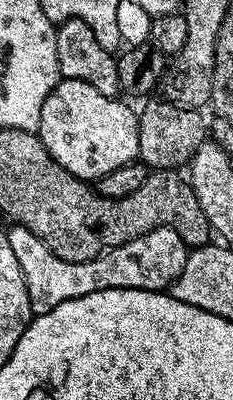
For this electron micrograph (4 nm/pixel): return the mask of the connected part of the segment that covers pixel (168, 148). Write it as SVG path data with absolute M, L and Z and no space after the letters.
M160 96L147 99L138 114L138 158L152 170L185 167L208 136L208 122L197 107L176 105Z

